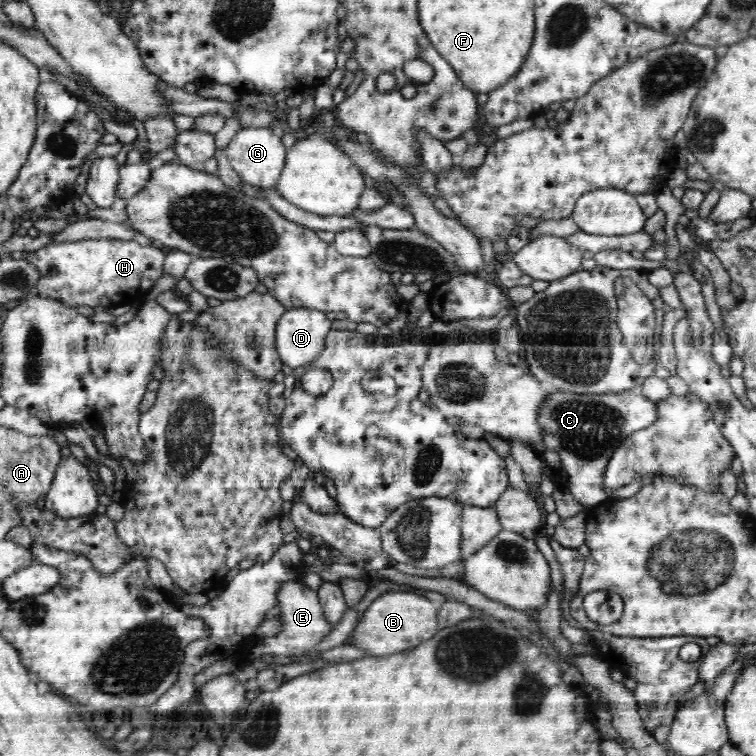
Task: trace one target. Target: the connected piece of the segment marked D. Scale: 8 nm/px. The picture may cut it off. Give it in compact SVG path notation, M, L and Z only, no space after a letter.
M310 308L288 309L275 332L280 361L291 369L305 367L324 350L331 320L326 313Z

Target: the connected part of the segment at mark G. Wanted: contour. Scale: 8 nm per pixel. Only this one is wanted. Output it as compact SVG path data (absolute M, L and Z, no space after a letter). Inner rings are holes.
M242 127L230 139L225 151L230 159L232 168L240 175L242 182L247 182L251 186L257 186L259 189L264 190L277 186L287 158L287 150L280 136L274 134L271 127Z

